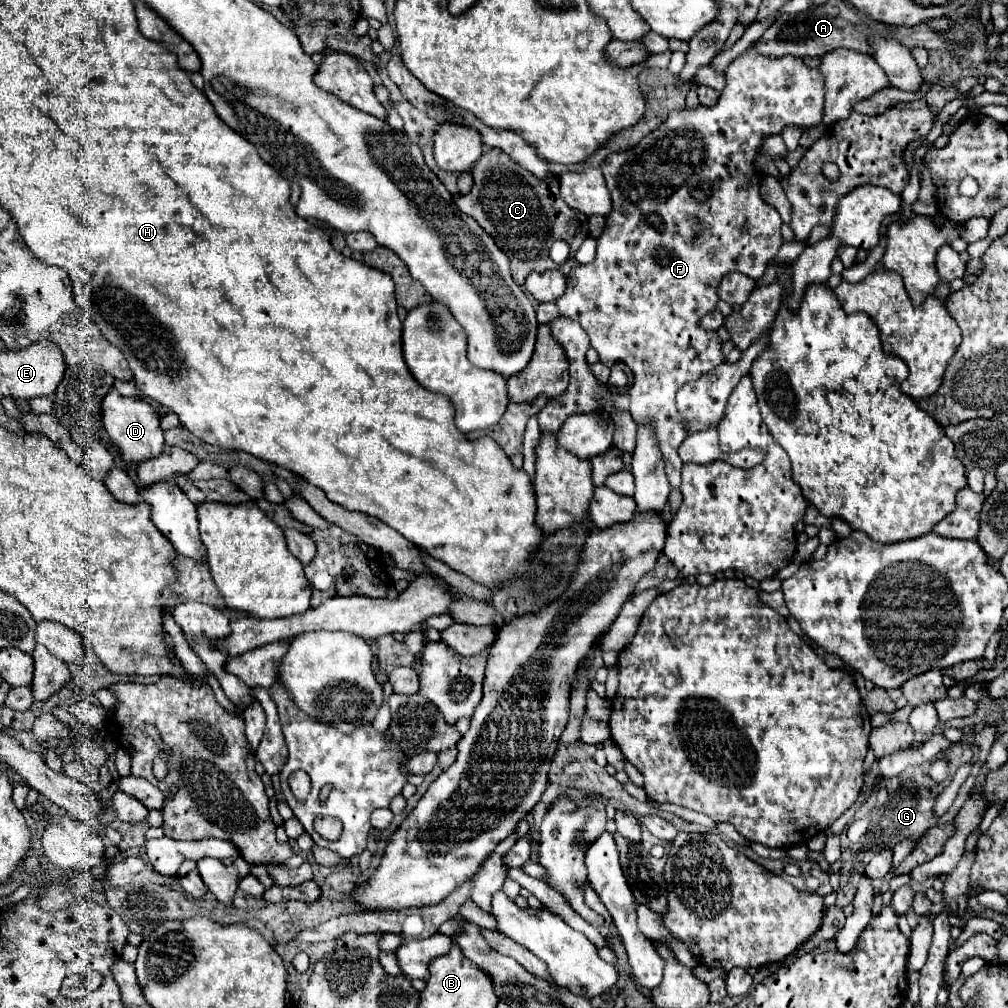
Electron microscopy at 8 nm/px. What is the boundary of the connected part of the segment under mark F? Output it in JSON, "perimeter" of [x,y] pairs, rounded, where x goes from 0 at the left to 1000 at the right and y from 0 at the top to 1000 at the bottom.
{"perimeter":[[[741,50],[741,52],[737,52],[733,58],[729,58],[725,62],[725,65],[719,71],[719,77],[721,77],[721,85],[715,91],[715,97],[713,97],[713,101],[709,105],[705,105],[705,107],[691,105],[691,107],[668,109],[662,115],[662,119],[652,129],[642,133],[632,145],[628,145],[628,147],[624,147],[620,151],[608,151],[608,153],[604,153],[598,159],[596,171],[600,175],[602,187],[606,190],[608,208],[600,216],[598,232],[592,236],[592,254],[590,254],[590,258],[586,262],[574,262],[572,266],[568,266],[566,272],[563,274],[563,288],[561,288],[561,292],[551,298],[551,304],[555,306],[557,313],[572,317],[576,321],[576,325],[584,331],[586,343],[594,349],[598,361],[608,363],[608,359],[620,359],[628,367],[630,381],[624,387],[624,391],[626,391],[624,409],[626,409],[628,417],[634,423],[646,423],[646,427],[650,429],[650,437],[652,437],[652,442],[654,442],[654,446],[658,450],[658,458],[660,458],[660,470],[662,470],[662,476],[664,476],[668,486],[674,486],[674,482],[676,482],[676,462],[678,462],[676,454],[672,452],[672,444],[682,435],[682,429],[678,425],[678,415],[676,415],[676,411],[672,409],[672,403],[670,403],[672,385],[676,385],[684,377],[695,375],[697,371],[701,371],[703,367],[711,365],[717,359],[715,337],[711,335],[709,329],[697,327],[693,323],[693,317],[695,317],[697,312],[705,310],[709,306],[709,302],[713,300],[713,296],[711,296],[711,282],[715,280],[715,276],[719,272],[735,270],[735,272],[739,272],[739,274],[743,274],[747,278],[753,278],[757,274],[757,270],[759,270],[759,262],[771,252],[771,248],[777,242],[777,236],[775,236],[775,222],[777,220],[775,220],[771,208],[757,200],[757,196],[753,192],[753,173],[747,167],[747,159],[749,159],[749,155],[753,151],[755,139],[757,139],[757,135],[773,133],[779,125],[785,125],[785,123],[805,127],[805,125],[814,123],[814,119],[816,119],[816,79],[814,79],[814,73],[811,69],[801,67],[795,58],[771,58],[771,60],[765,60],[765,58],[759,58],[755,54],[749,54],[747,50]]]}

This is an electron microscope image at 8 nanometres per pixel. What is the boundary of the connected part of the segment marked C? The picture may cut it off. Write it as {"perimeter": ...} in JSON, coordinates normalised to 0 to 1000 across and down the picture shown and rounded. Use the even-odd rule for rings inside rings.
{"perimeter":[[[489,147],[487,151],[479,153],[477,159],[471,163],[471,169],[469,169],[469,177],[471,177],[471,185],[465,192],[453,192],[449,198],[451,202],[455,204],[457,210],[469,214],[475,224],[485,232],[489,234],[489,238],[493,240],[493,244],[505,254],[507,258],[507,272],[509,272],[509,278],[513,282],[519,282],[521,280],[521,274],[525,270],[541,270],[541,268],[551,268],[553,262],[545,256],[545,244],[551,240],[551,238],[561,238],[564,244],[566,244],[566,254],[574,248],[578,236],[584,234],[584,228],[582,228],[582,214],[578,210],[570,210],[563,204],[563,216],[555,216],[555,208],[551,208],[551,190],[547,187],[547,181],[551,179],[549,175],[543,175],[541,179],[533,177],[531,173],[527,173],[525,169],[519,169],[515,163],[511,163],[501,151]],[[533,240],[539,242],[539,246],[533,250]]]}

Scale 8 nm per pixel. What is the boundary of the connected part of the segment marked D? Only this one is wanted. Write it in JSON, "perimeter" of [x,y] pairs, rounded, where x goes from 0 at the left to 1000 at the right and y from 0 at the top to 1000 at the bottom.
{"perimeter":[[[110,387],[110,391],[102,395],[102,423],[110,440],[118,446],[120,456],[126,460],[140,460],[162,450],[164,435],[160,427],[160,415],[152,403],[138,395],[124,395],[116,387]]]}

